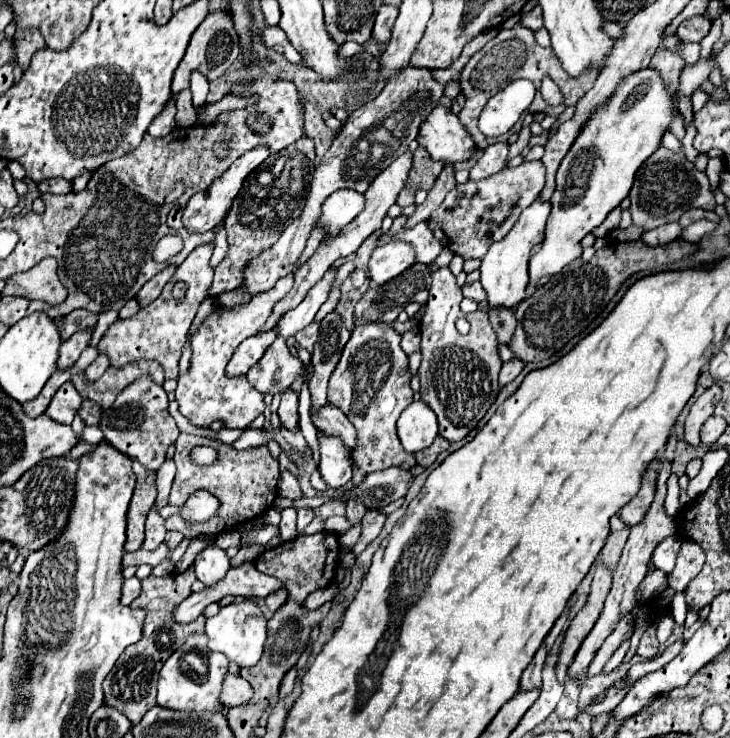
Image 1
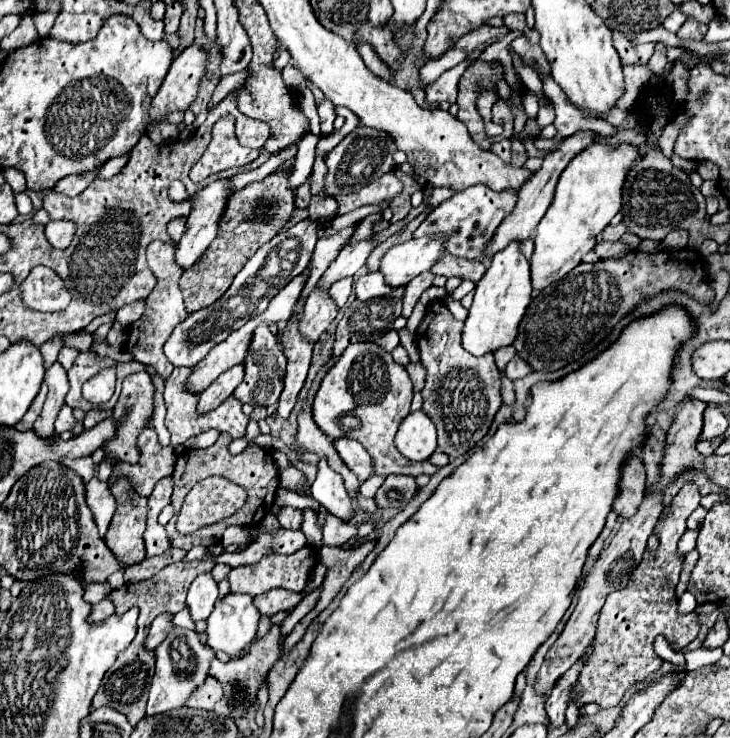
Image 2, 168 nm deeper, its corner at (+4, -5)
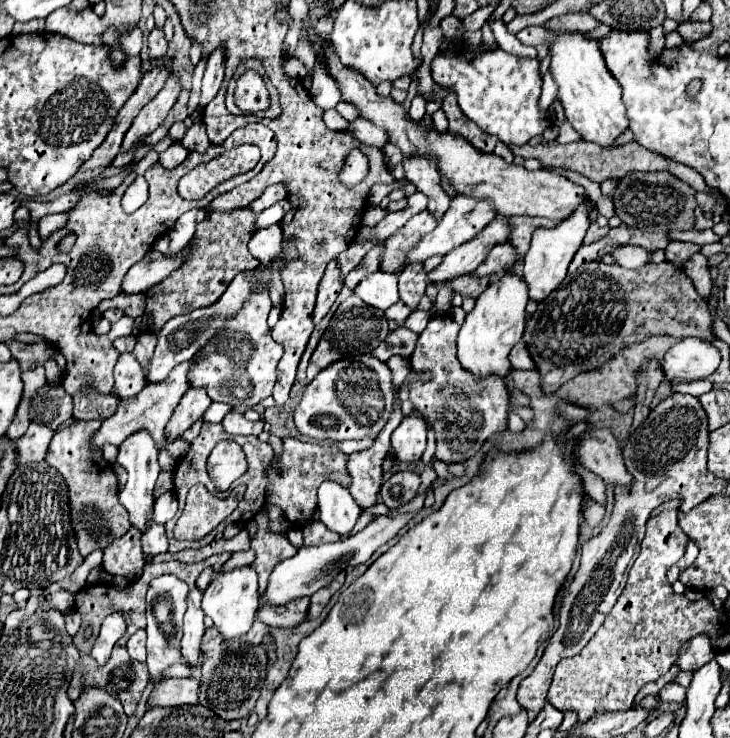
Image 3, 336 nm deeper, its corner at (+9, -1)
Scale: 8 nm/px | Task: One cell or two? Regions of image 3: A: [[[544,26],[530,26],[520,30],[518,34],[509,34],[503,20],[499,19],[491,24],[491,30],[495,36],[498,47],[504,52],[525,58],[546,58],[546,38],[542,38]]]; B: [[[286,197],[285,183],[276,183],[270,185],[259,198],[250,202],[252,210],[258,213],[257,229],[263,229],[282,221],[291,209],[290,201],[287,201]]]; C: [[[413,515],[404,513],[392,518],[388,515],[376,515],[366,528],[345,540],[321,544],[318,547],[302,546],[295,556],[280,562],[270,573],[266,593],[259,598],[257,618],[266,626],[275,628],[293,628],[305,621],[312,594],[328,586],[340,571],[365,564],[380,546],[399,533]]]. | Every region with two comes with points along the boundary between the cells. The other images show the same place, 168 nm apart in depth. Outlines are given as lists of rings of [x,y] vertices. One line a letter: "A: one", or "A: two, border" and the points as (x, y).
A: two, border (514, 35), (523, 43), (531, 45), (536, 50), (537, 56)
B: two, border (285, 198), (275, 201), (258, 214)
C: two, border (309, 597), (301, 595), (282, 604), (267, 603), (259, 605)

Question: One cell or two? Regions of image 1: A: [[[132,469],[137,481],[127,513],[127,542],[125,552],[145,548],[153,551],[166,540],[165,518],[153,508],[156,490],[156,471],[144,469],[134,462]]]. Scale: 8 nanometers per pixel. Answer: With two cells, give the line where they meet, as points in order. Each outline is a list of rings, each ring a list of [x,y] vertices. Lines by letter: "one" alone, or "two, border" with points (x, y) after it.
A: two, border (152, 508), (145, 517), (142, 547)

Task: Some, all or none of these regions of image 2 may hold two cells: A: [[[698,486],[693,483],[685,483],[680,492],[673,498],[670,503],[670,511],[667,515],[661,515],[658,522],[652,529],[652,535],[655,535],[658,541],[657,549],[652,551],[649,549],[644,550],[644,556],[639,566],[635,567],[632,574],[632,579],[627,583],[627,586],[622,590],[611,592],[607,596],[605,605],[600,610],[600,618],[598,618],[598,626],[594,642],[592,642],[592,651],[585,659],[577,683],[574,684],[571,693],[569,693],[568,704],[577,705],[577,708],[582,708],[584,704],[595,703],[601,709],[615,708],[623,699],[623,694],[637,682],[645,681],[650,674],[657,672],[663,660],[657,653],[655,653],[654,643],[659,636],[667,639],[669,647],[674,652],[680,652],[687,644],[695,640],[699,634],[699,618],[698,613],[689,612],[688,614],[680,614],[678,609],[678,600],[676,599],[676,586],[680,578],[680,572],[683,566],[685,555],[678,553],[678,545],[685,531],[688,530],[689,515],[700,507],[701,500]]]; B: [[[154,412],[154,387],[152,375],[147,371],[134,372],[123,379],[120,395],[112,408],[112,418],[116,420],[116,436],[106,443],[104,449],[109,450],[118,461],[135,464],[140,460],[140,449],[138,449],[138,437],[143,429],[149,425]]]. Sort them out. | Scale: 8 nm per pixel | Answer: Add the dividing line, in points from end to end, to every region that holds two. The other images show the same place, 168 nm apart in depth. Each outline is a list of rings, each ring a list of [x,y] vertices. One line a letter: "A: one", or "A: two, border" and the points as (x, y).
A: one
B: one

